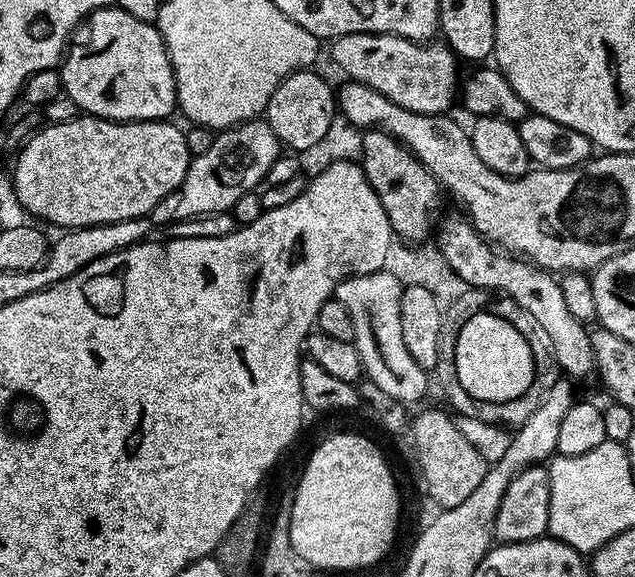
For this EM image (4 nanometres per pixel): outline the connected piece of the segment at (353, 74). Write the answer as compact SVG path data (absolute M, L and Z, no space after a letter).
M351 33L331 42L332 61L345 73L345 78L386 95L386 99L398 103L398 107L406 107L406 111L444 115L455 101L457 104L462 73L456 70L456 54L447 44L436 44L411 41L389 33Z

